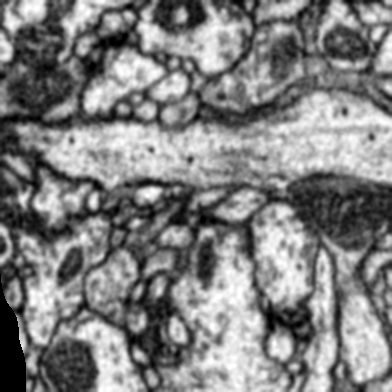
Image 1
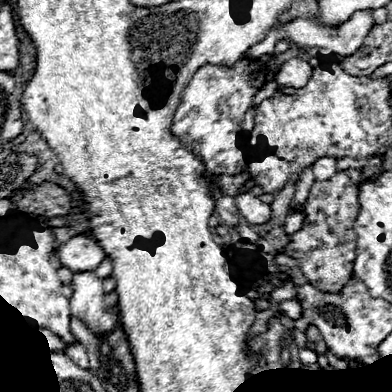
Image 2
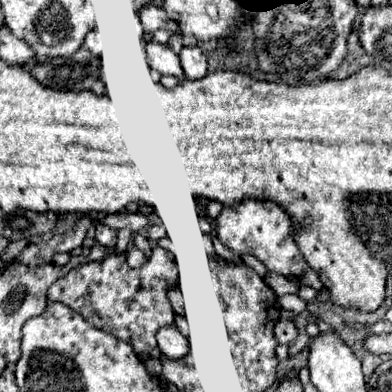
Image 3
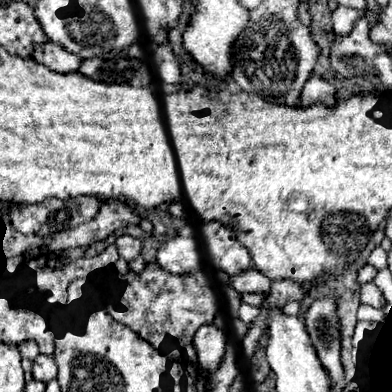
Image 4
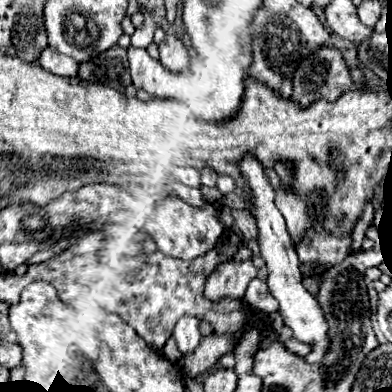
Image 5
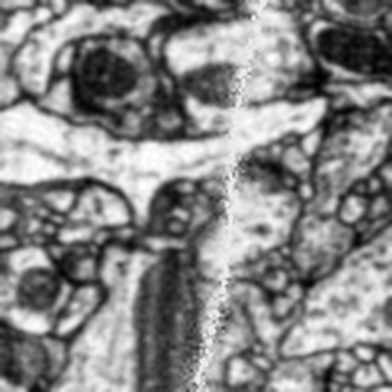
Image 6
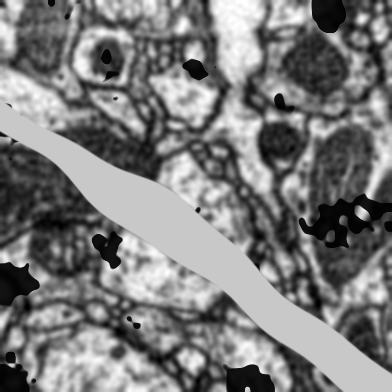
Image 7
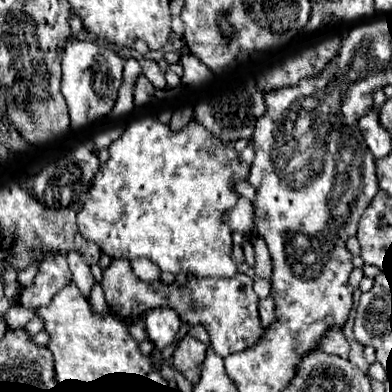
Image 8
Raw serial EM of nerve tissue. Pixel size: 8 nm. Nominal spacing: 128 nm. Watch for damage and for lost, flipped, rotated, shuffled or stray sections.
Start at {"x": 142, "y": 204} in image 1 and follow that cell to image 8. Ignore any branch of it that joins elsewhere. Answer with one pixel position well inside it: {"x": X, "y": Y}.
{"x": 83, "y": 277}

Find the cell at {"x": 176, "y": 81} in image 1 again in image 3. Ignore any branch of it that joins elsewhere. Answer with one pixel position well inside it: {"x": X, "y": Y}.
{"x": 194, "y": 61}

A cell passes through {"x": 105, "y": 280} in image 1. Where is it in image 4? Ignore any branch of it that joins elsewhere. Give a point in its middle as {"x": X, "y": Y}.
{"x": 167, "y": 309}

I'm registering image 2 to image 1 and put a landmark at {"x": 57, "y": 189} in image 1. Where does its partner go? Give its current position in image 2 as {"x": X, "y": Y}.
{"x": 237, "y": 332}

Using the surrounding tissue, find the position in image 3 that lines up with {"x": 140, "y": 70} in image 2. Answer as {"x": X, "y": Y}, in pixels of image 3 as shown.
{"x": 355, "y": 182}

